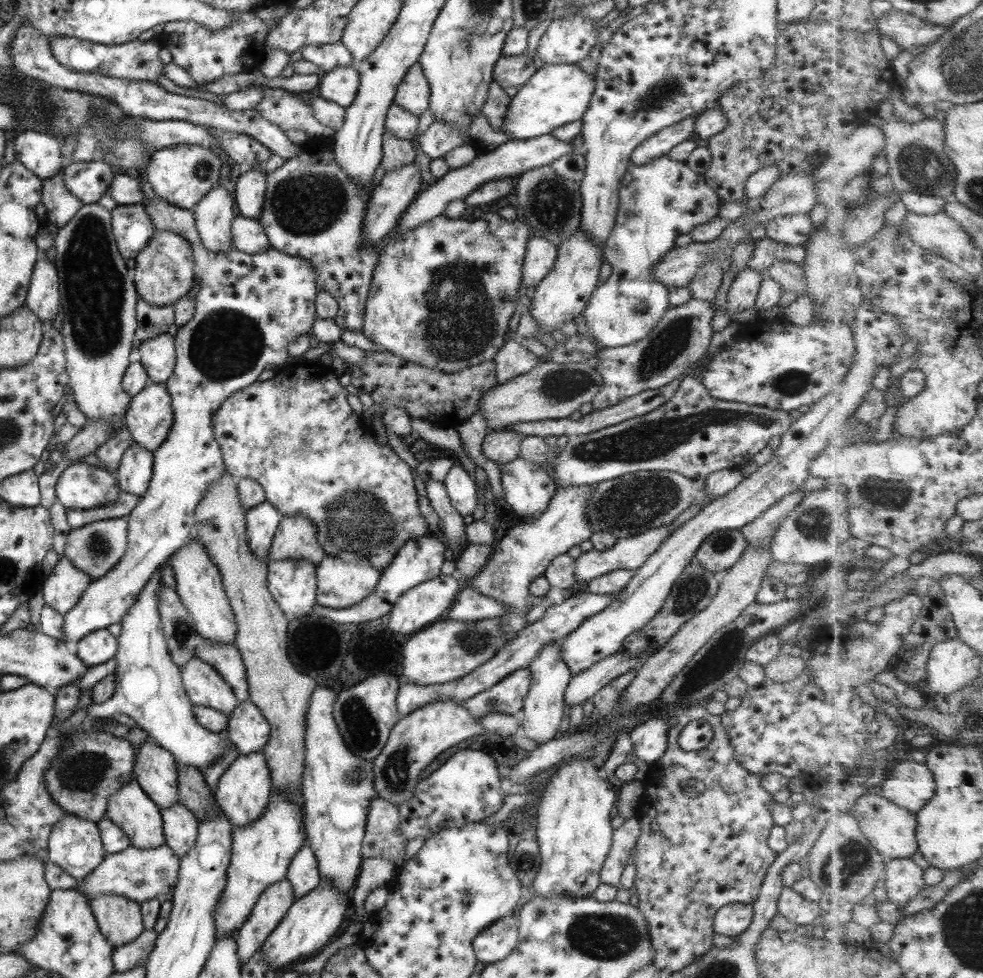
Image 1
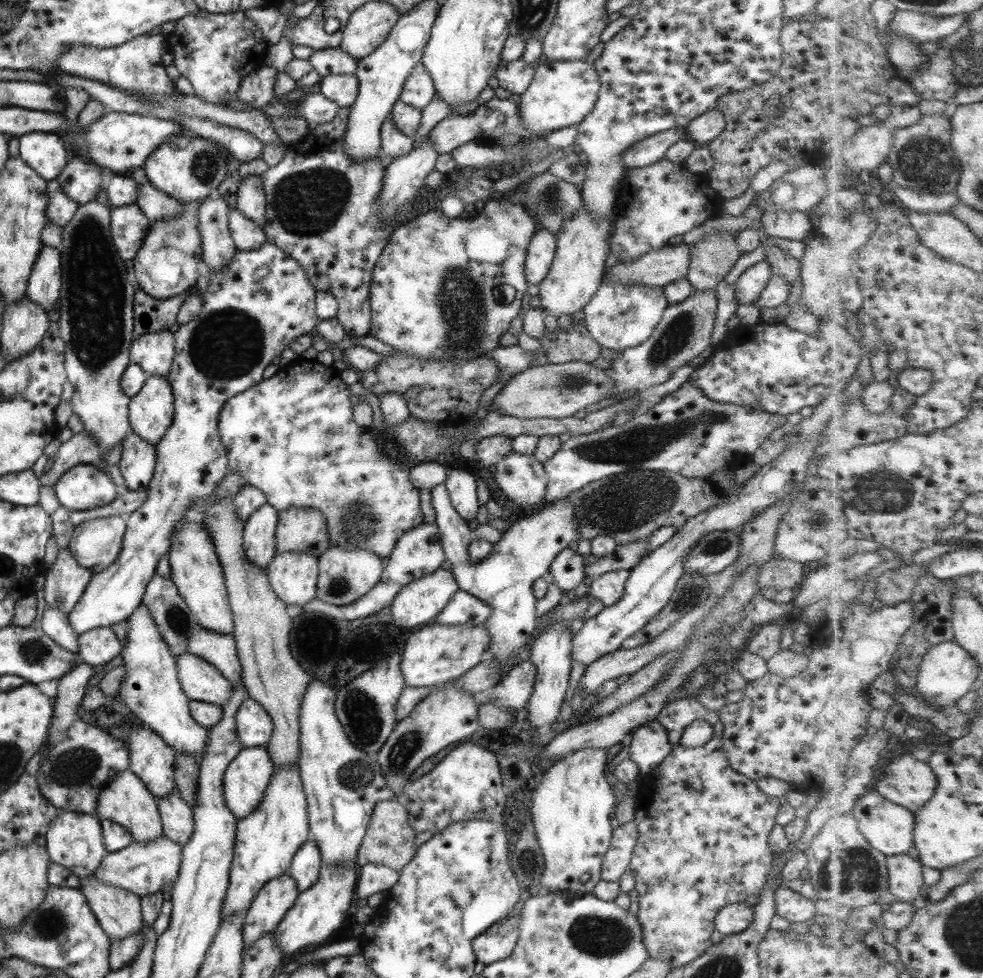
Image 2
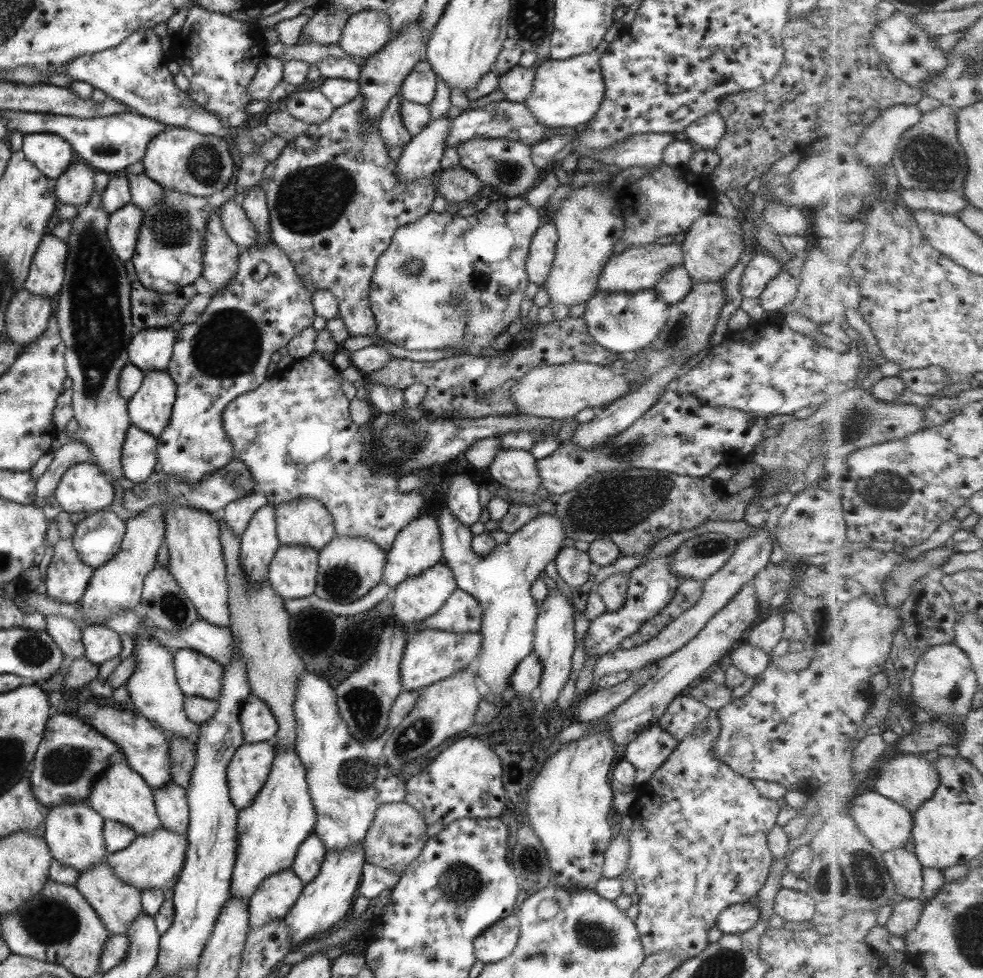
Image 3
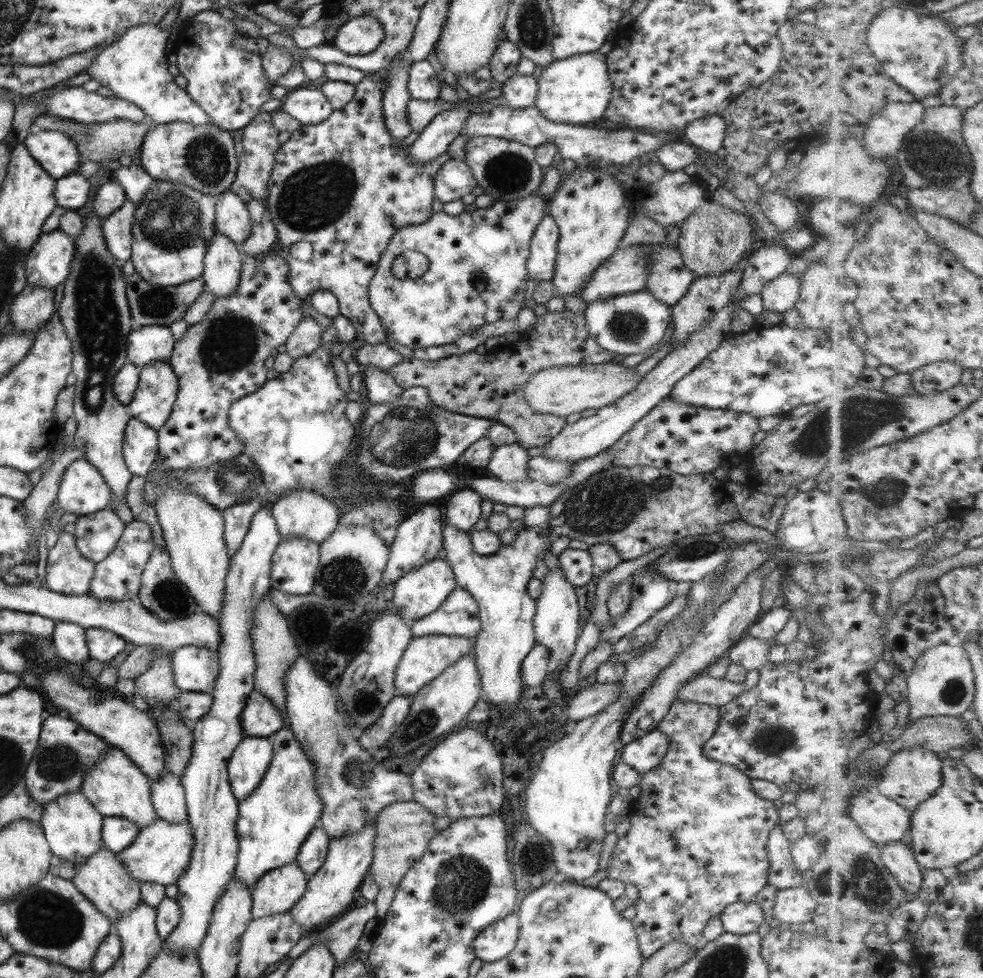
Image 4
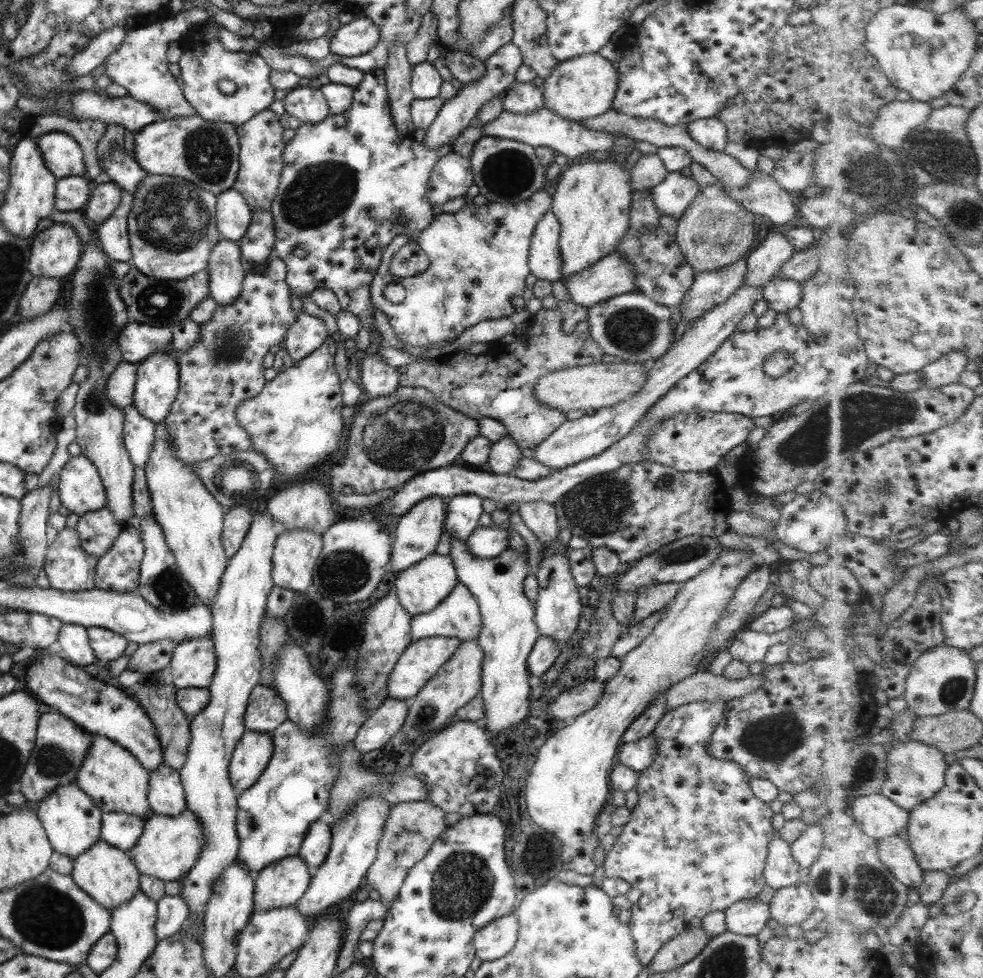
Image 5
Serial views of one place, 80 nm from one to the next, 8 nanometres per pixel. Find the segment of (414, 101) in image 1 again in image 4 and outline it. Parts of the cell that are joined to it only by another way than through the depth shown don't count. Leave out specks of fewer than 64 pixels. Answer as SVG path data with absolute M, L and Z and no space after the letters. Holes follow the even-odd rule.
M427 60L411 62L407 74L406 87L409 99L433 101L438 98L437 74Z

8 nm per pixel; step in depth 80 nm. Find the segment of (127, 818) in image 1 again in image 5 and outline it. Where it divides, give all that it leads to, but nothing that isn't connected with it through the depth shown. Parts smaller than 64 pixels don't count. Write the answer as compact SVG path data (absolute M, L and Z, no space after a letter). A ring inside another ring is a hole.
M91 734L91 737L94 739L90 742L85 760L78 767L75 784L99 811L123 812L147 821L152 816L146 798L150 772L116 742L99 734Z

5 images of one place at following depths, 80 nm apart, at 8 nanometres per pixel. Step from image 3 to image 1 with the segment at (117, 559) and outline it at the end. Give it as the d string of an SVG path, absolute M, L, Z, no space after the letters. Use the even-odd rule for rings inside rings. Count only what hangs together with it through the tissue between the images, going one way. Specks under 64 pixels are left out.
M160 198L146 204L144 199L143 206L156 231L171 230L188 242L194 265L201 270L201 275L196 278L199 292L193 298L195 303L193 318L177 328L173 337L175 365L171 375L164 382L171 397L171 429L165 442L152 452L152 475L149 486L125 520L127 523L125 554L109 573L101 576L101 579L91 581L79 602L62 615L61 632L64 643L76 644L91 631L119 623L124 612L133 604L135 597L156 572L160 563L164 562L163 560L167 561L176 550L189 542L190 538L194 538L195 507L208 484L225 471L221 449L215 442L211 429L212 414L224 398L255 382L263 370L277 371L284 367L288 356L287 343L297 336L310 336L311 324L316 319L314 313L315 296L318 294L316 278L314 268L307 261L283 254L273 247L257 254L245 254L233 248L226 253L214 253L202 245L191 210L171 206Z

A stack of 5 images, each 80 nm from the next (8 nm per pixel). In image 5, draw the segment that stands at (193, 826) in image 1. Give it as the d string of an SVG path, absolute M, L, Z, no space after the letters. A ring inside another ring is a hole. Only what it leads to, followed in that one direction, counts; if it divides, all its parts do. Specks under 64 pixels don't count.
M163 764L150 772L146 798L152 815L175 817L186 808L178 772Z

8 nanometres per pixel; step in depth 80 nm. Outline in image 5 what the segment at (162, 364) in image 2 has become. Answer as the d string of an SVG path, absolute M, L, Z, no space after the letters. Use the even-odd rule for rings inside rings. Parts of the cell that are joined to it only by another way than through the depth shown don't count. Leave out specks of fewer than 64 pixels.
M128 320L117 335L122 362L139 364L159 350L168 350L172 346L170 330L170 327L149 326Z

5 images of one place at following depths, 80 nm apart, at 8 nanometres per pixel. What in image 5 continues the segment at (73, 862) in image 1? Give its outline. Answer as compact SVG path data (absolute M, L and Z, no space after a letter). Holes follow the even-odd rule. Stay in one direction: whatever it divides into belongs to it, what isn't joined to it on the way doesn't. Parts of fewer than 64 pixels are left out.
M73 782L57 787L49 797L38 802L36 816L52 851L73 859L85 853L93 843L100 840L101 814L102 812L93 806L91 799Z

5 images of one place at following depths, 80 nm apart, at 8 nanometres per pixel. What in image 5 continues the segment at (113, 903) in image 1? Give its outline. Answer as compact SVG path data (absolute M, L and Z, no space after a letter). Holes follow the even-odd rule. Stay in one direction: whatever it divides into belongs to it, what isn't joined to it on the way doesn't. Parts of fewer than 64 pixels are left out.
M101 840L93 843L89 850L72 859L72 871L70 877L75 886L88 894L97 904L108 911L114 906L133 898L138 891L138 870L133 865L133 860L125 851L119 851L115 847L105 845Z

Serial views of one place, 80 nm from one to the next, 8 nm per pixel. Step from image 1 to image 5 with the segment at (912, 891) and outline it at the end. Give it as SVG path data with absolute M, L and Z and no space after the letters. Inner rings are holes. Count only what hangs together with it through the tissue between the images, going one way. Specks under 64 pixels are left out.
M899 836L881 839L878 842L878 850L880 860L910 889L918 889L924 884L924 867L917 862L908 840L903 840Z

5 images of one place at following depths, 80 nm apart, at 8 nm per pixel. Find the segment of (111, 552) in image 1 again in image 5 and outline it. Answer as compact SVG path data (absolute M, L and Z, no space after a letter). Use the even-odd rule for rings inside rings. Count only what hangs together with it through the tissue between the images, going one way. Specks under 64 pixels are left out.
M105 507L78 515L74 529L77 531L80 547L97 559L103 556L117 535L123 529Z

